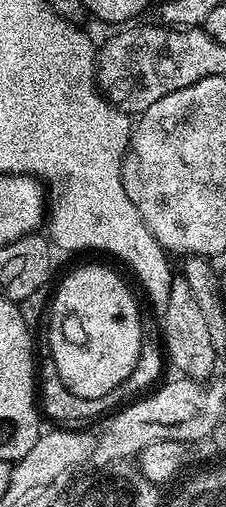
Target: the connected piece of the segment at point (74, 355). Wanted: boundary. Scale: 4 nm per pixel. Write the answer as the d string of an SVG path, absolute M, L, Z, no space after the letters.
M88 264L85 268L74 269L57 286L48 332L52 335L50 355L54 358L54 366L58 366L62 382L66 382L68 389L78 394L78 398L102 398L102 394L110 394L118 382L126 382L126 378L130 378L130 370L134 370L138 362L142 342L142 315L127 282L118 273L100 264Z

